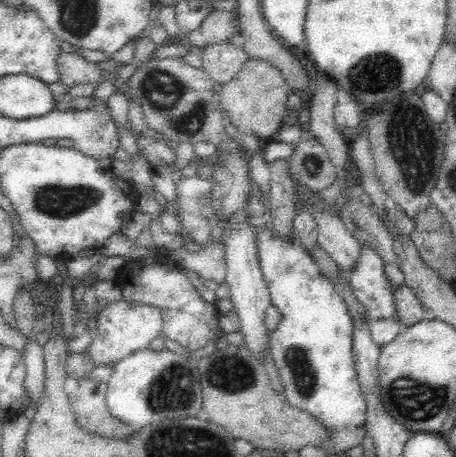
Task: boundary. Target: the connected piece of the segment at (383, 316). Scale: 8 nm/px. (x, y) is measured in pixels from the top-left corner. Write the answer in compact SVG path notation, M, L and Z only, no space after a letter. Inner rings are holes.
M365 242L360 244L359 258L357 264L353 266L353 270L349 272L349 280L351 281L351 289L357 300L365 306L370 320L387 320L387 318L396 318L395 311L395 286L385 277L384 261L381 256Z

